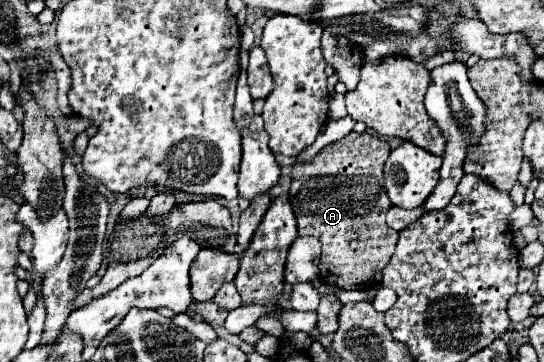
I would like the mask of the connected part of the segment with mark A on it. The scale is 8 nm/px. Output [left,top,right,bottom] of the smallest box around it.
[291,133,399,289]

